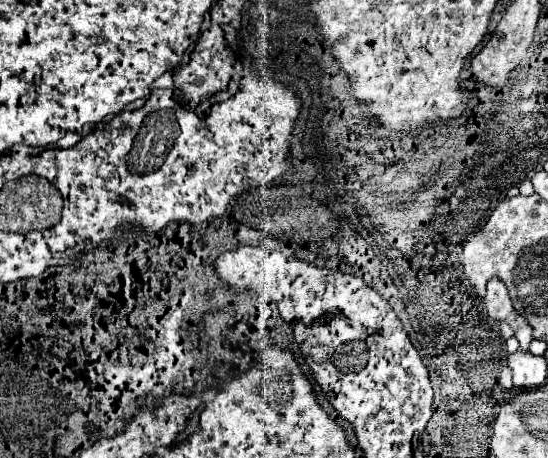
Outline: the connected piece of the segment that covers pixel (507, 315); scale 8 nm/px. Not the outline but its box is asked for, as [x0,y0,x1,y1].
[484,277,532,351]

